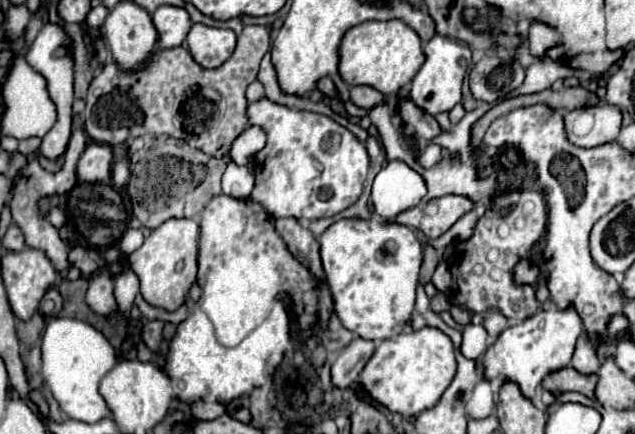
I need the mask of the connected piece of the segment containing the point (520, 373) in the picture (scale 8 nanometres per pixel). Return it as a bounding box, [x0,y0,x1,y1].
[481,308,583,400]

